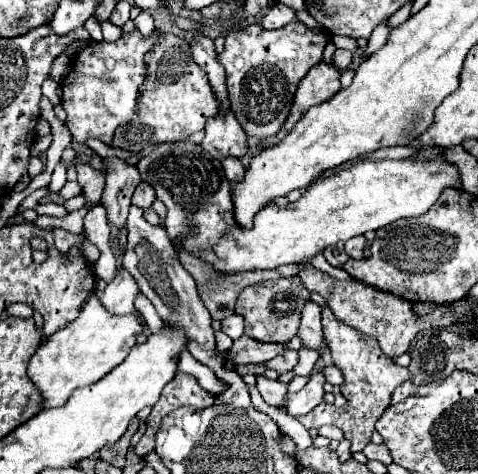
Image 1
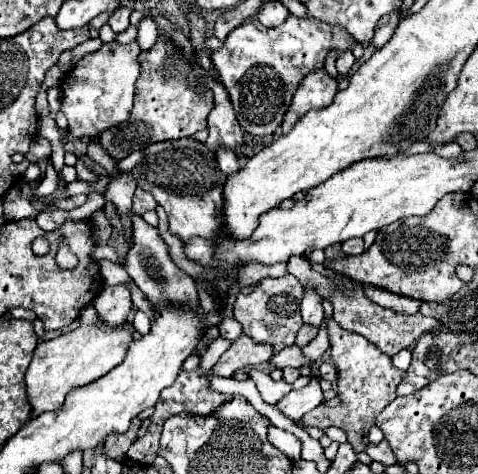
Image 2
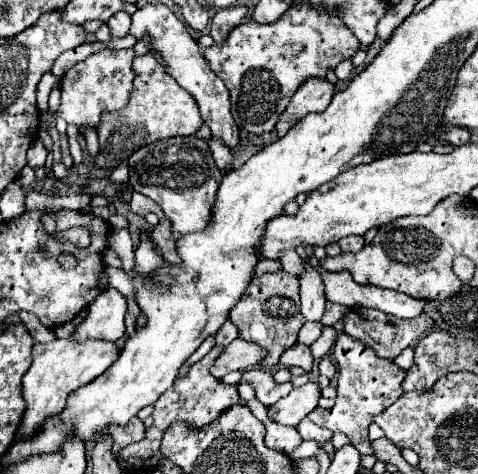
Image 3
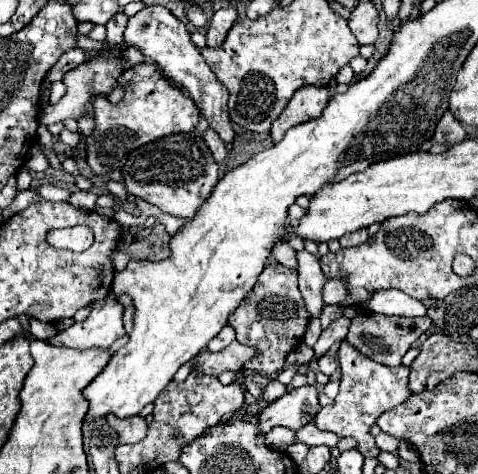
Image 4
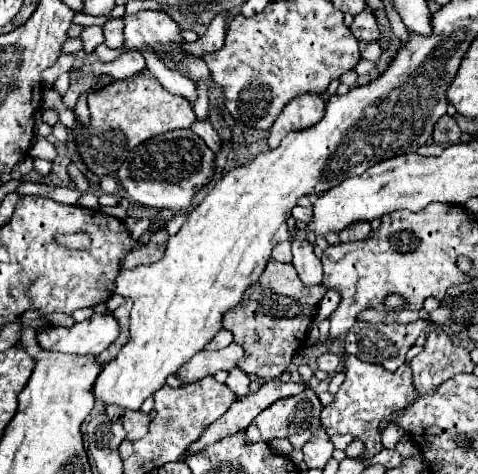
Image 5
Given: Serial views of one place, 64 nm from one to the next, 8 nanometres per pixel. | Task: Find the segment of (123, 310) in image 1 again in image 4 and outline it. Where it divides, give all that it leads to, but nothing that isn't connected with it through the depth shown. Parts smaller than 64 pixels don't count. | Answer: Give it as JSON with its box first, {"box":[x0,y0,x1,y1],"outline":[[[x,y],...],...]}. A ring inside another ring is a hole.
{"box":[46,292,124,348],"outline":[[[110,292],[104,300],[92,304],[92,312],[84,322],[74,322],[70,328],[60,330],[56,336],[46,342],[60,348],[108,348],[112,342],[124,336],[122,326],[122,310],[116,296]]]}

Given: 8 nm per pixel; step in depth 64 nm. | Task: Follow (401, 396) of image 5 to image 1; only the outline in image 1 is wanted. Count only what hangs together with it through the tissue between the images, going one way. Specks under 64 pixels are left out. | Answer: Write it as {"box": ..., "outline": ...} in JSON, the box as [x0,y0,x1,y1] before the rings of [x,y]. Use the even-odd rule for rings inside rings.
{"box":[298,308,408,452],"outline":[[[328,308],[322,310],[322,326],[324,326],[324,336],[326,336],[326,342],[328,342],[328,348],[332,354],[332,362],[334,362],[334,366],[340,368],[340,372],[344,376],[344,384],[340,386],[340,392],[346,398],[346,404],[337,408],[332,404],[322,402],[310,414],[300,416],[298,420],[308,430],[320,428],[322,424],[334,424],[344,432],[344,438],[352,442],[352,452],[362,452],[364,446],[370,442],[370,434],[374,430],[376,420],[390,406],[392,392],[396,390],[396,386],[400,386],[402,382],[408,380],[408,370],[402,366],[396,366],[392,360],[388,360],[388,356],[384,356],[384,352],[380,350],[376,340],[372,340],[370,336],[364,336],[358,330],[348,328],[344,322],[336,320],[332,310],[328,310]]]}

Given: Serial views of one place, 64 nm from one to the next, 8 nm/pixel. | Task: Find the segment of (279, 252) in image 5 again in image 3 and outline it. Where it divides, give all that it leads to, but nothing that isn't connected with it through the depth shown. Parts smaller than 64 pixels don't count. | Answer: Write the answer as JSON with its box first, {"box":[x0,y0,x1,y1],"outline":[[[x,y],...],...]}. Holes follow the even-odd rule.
{"box":[280,250,304,276],"outline":[[[288,250],[288,252],[280,252],[280,262],[282,268],[294,276],[300,276],[304,270],[304,262],[302,258],[296,254],[296,250]]]}

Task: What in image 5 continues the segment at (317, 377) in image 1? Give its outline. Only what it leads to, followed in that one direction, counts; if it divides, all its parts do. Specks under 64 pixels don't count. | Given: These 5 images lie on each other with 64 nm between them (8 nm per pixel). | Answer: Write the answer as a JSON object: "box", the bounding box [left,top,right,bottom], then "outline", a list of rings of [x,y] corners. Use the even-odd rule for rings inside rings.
{"box":[246,390,322,444],"outline":[[[314,390],[276,400],[276,404],[262,410],[246,428],[246,444],[290,438],[300,430],[314,428],[320,424],[320,412],[322,404]]]}

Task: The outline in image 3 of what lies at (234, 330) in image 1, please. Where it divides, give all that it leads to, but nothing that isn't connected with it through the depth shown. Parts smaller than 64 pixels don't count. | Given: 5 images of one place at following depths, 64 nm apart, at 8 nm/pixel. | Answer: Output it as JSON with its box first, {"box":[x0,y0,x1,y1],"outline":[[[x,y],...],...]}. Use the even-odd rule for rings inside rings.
{"box":[214,320,238,346],"outline":[[[226,320],[226,324],[214,336],[214,342],[216,342],[216,346],[228,346],[234,338],[238,338],[238,328],[230,320]]]}

